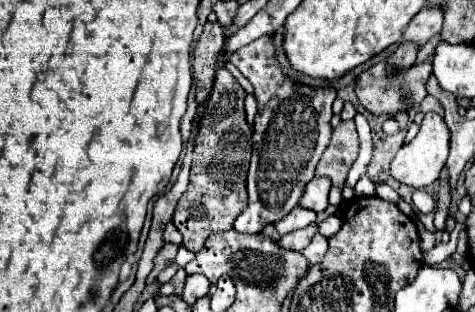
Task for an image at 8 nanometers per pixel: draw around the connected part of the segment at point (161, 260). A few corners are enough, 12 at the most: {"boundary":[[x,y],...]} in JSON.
{"boundary":[[165,243],[155,257],[147,283],[155,283],[159,273],[175,261],[177,245]]}

